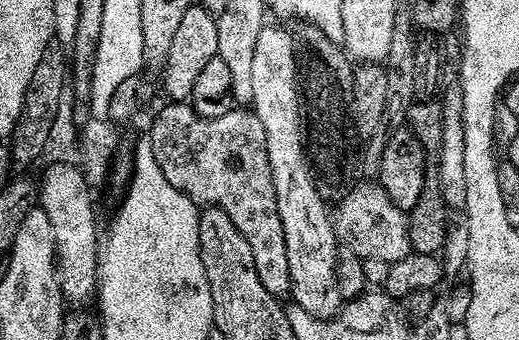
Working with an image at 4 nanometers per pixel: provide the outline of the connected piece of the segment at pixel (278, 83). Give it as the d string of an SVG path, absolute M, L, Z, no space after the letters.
M272 23L265 24L258 35L258 44L254 47L252 61L252 104L253 113L258 115L258 123L262 123L262 131L266 131L266 151L270 159L270 171L274 179L274 195L278 203L278 219L282 219L282 231L286 239L286 263L290 263L290 297L310 315L315 317L335 317L342 309L342 298L338 291L336 278L336 254L338 242L336 232L332 229L332 218L329 206L324 206L316 185L312 182L314 169L309 164L305 153L305 145L301 140L301 102L300 86L296 79L296 47L291 32Z

